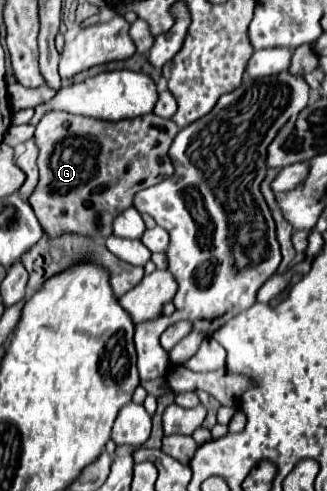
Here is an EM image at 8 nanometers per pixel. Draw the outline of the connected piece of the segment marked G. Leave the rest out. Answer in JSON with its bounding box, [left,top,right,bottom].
[29,114,179,240]

